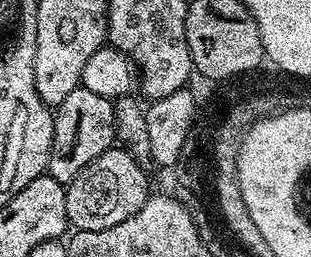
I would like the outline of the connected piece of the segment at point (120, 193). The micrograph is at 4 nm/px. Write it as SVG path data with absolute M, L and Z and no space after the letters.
M113 147L89 163L66 185L67 216L70 225L80 232L110 229L141 210L151 195L149 180L140 161L124 148Z

